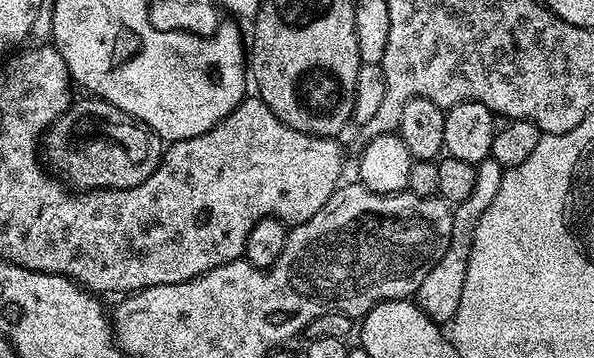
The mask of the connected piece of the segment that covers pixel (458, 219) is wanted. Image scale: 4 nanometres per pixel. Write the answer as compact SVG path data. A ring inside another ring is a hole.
M485 158L480 161L475 172L477 178L473 184L473 190L465 201L458 203L452 210L453 228L450 234L449 247L437 265L429 271L428 276L421 281L415 294L415 302L419 308L430 317L435 323L445 325L452 322L455 318L456 311L460 307L461 293L464 292L465 277L468 276L469 257L472 253L473 233L476 232L478 221L493 205L493 197L497 197L497 189L501 189L501 177L505 168L493 158Z

